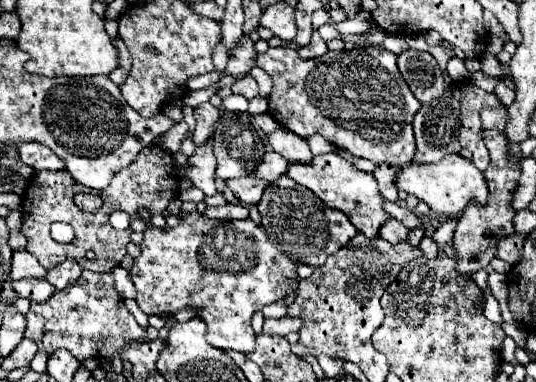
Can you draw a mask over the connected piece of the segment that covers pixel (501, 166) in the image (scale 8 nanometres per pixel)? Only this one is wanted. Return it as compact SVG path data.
M488 108L482 112L482 124L484 124L484 138L490 150L490 166L484 172L484 178L488 182L490 198L484 208L468 206L454 230L454 248L456 248L456 272L458 274L468 274L468 272L478 272L490 264L490 260L496 254L496 246L502 238L514 234L514 214L516 210L512 208L512 196L516 190L516 182L520 178L520 164L512 168L512 162L506 156L506 136L504 136L504 122L506 122L506 108L494 110Z

